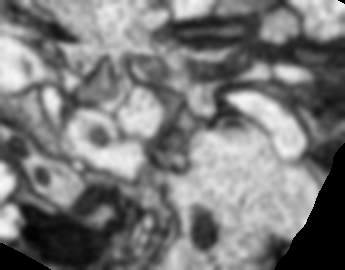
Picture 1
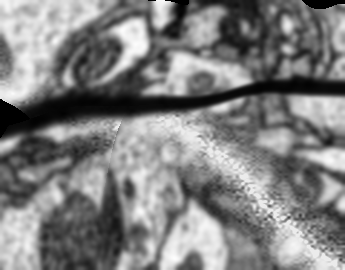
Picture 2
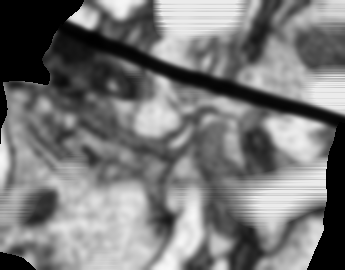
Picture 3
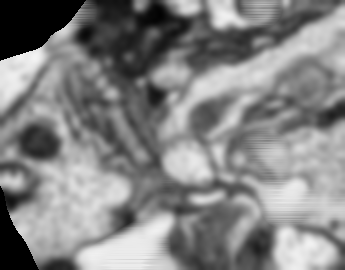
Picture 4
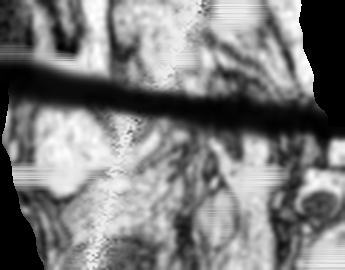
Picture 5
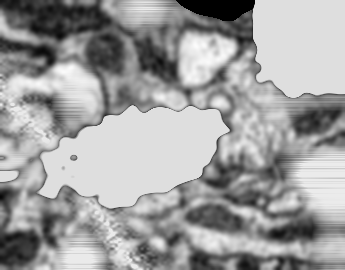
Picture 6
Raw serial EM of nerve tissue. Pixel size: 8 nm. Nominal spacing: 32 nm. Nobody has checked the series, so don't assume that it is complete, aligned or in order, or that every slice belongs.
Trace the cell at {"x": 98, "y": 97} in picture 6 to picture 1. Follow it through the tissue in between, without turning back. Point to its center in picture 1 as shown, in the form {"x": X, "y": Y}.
{"x": 290, "y": 139}

